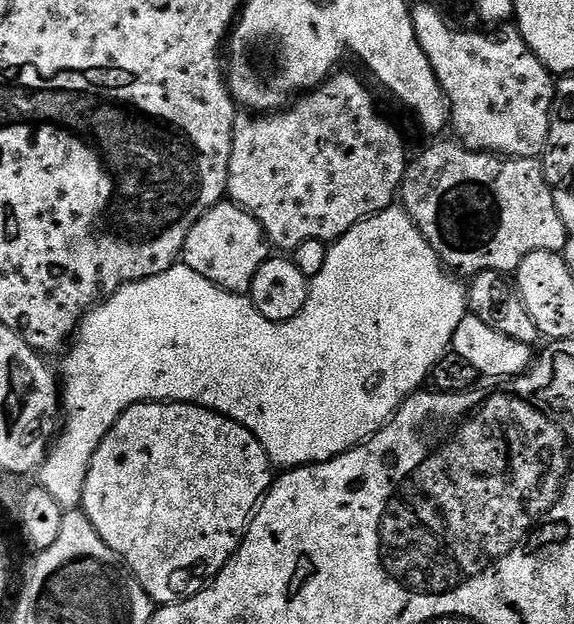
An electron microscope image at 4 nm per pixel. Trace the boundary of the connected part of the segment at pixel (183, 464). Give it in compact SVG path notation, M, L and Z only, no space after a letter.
M146 401L144 405L132 405L118 419L115 427L111 427L111 431L103 439L103 443L99 443L89 464L87 483L83 487L80 508L87 515L87 519L91 519L95 531L103 539L103 543L107 543L107 547L111 547L111 551L115 551L115 555L124 561L126 569L144 587L149 598L153 600L154 606L178 605L181 601L191 599L200 589L205 588L223 566L233 558L233 553L240 547L241 540L245 537L245 530L257 506L260 505L262 497L268 493L274 477L275 469L269 460L267 451L263 451L259 439L255 439L255 435L251 435L251 431L247 431L247 427L235 423L222 413L216 413L198 405Z

